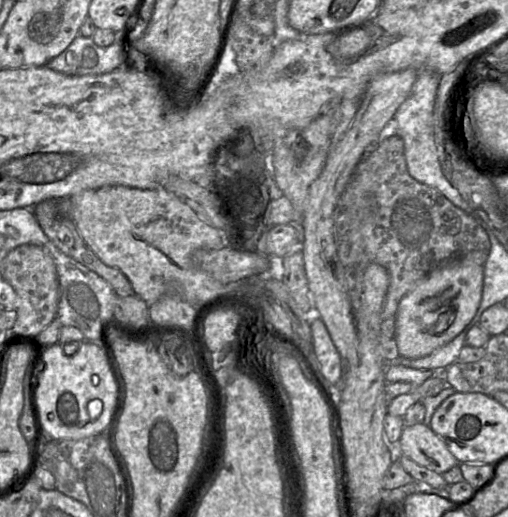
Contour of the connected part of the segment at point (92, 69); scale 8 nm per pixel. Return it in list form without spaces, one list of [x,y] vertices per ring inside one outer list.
[[[124,30],[115,33],[115,41],[106,47],[94,43],[91,37],[77,35],[71,44],[45,65],[56,72],[70,76],[101,75],[121,67],[121,62],[130,57],[130,47],[123,35]]]

